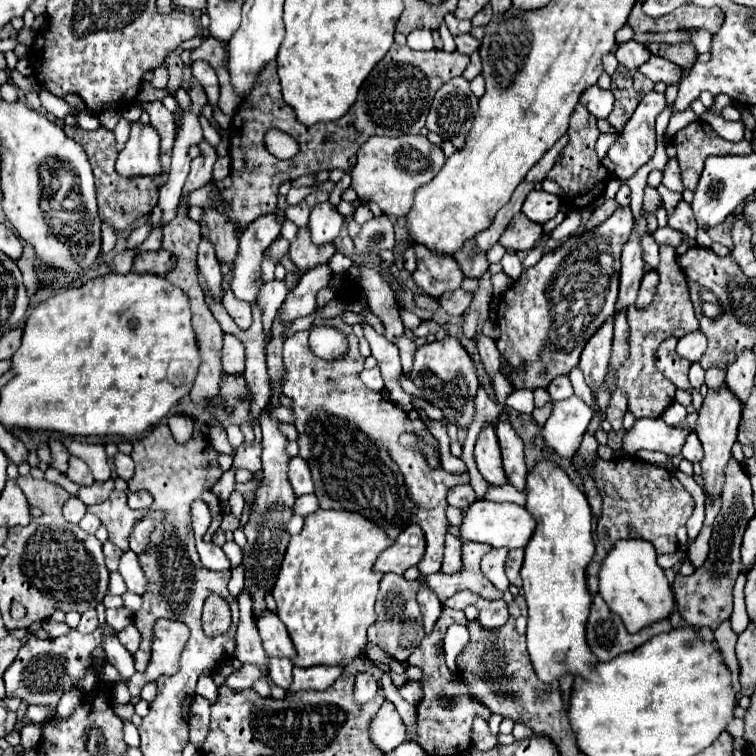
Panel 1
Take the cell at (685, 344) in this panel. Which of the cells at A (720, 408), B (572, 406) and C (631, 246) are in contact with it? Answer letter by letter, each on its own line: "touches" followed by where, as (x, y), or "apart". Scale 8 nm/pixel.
A: apart
B: apart
C: apart

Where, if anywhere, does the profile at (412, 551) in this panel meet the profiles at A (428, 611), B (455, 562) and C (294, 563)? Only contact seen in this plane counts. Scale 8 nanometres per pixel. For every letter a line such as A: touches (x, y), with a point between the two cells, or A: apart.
A: apart
B: apart
C: touches (377, 558)

